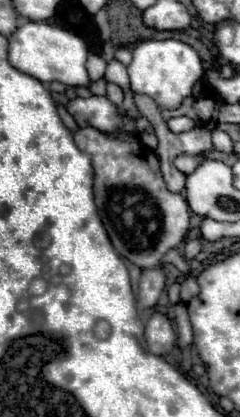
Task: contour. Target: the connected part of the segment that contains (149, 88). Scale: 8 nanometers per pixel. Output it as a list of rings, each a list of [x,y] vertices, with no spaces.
[[[146,40],[132,52],[128,66],[130,86],[134,94],[150,96],[160,110],[176,110],[186,98],[192,96],[194,84],[204,76],[204,66],[198,52],[180,40]]]

